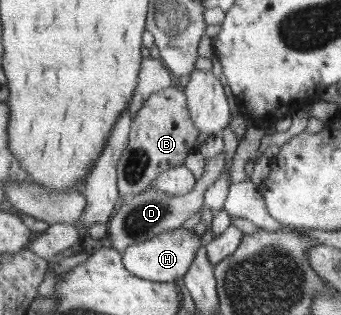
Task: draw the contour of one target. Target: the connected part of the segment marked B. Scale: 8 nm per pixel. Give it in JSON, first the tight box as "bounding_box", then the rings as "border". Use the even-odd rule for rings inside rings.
{"bounding_box":[118,84,201,198],"border":[[[175,84],[167,89],[154,93],[146,101],[143,109],[135,115],[135,119],[132,119],[129,143],[127,143],[127,147],[125,147],[118,165],[118,188],[120,189],[120,195],[130,198],[145,192],[147,189],[152,189],[154,188],[154,182],[163,171],[185,165],[185,157],[189,153],[196,151],[199,146],[197,143],[199,133],[201,133],[201,130],[195,126],[194,119],[191,117],[185,89]]]}

